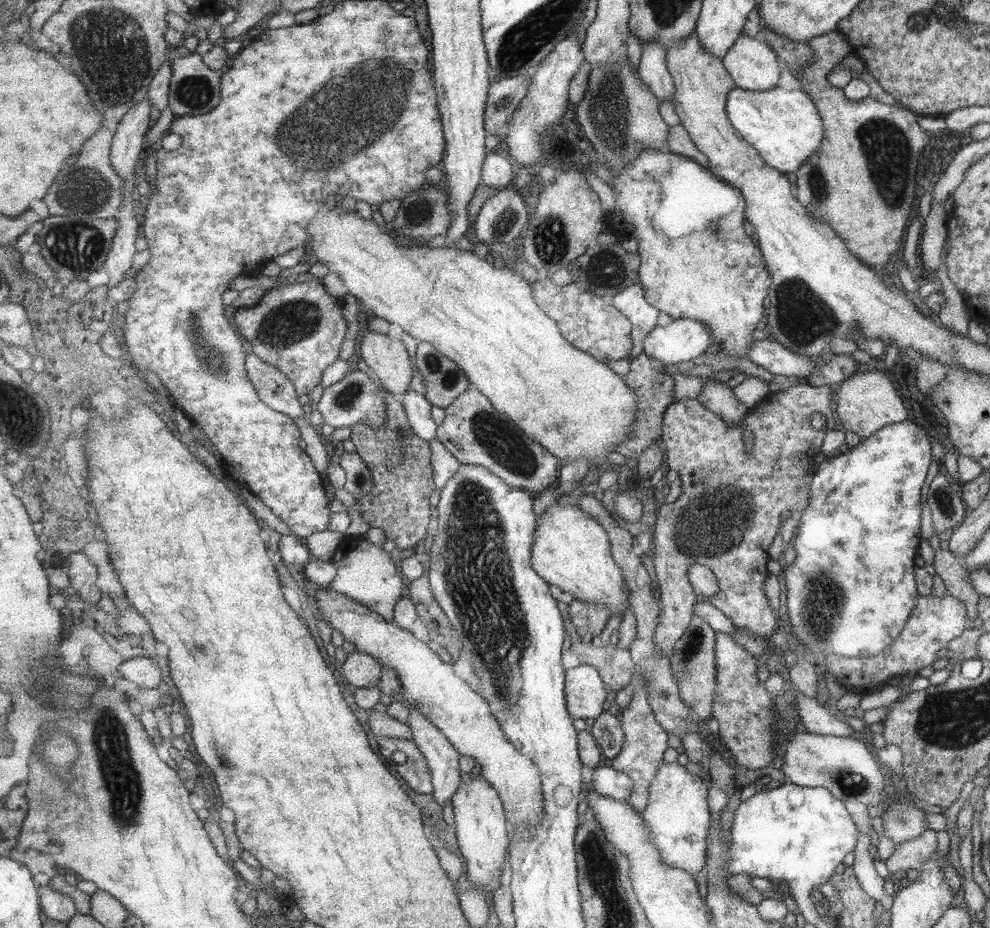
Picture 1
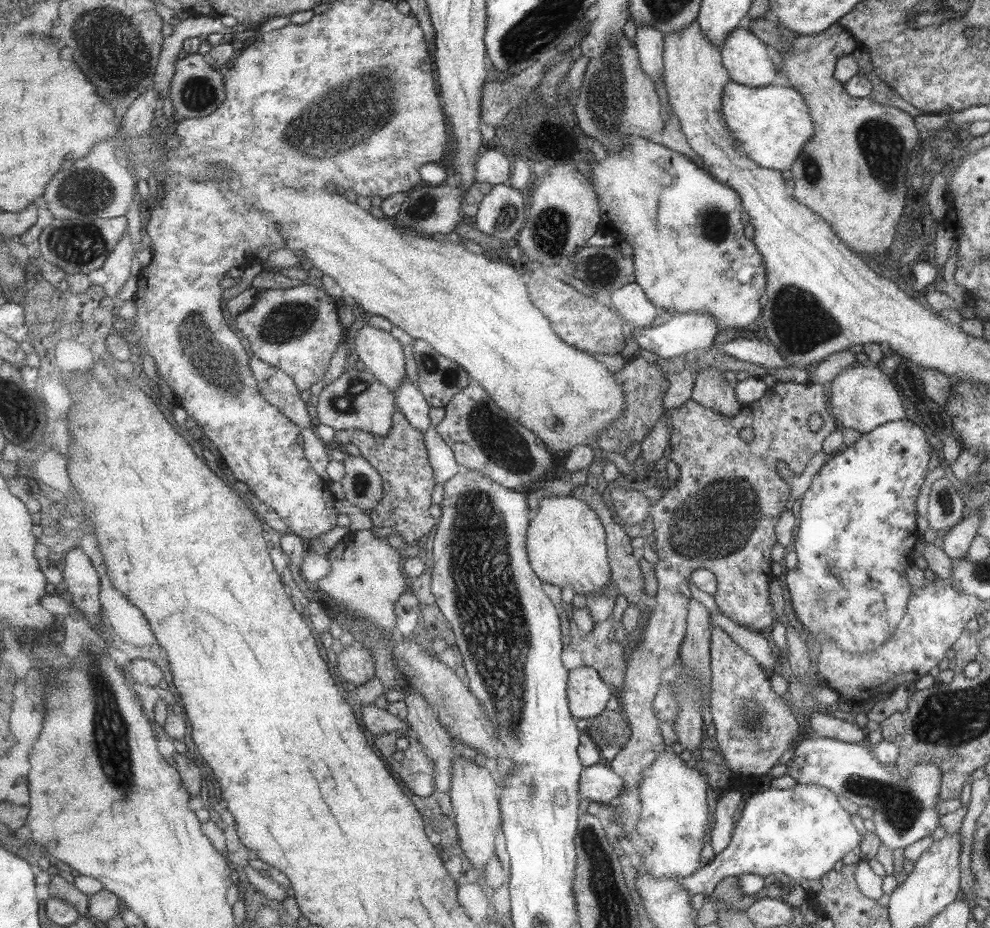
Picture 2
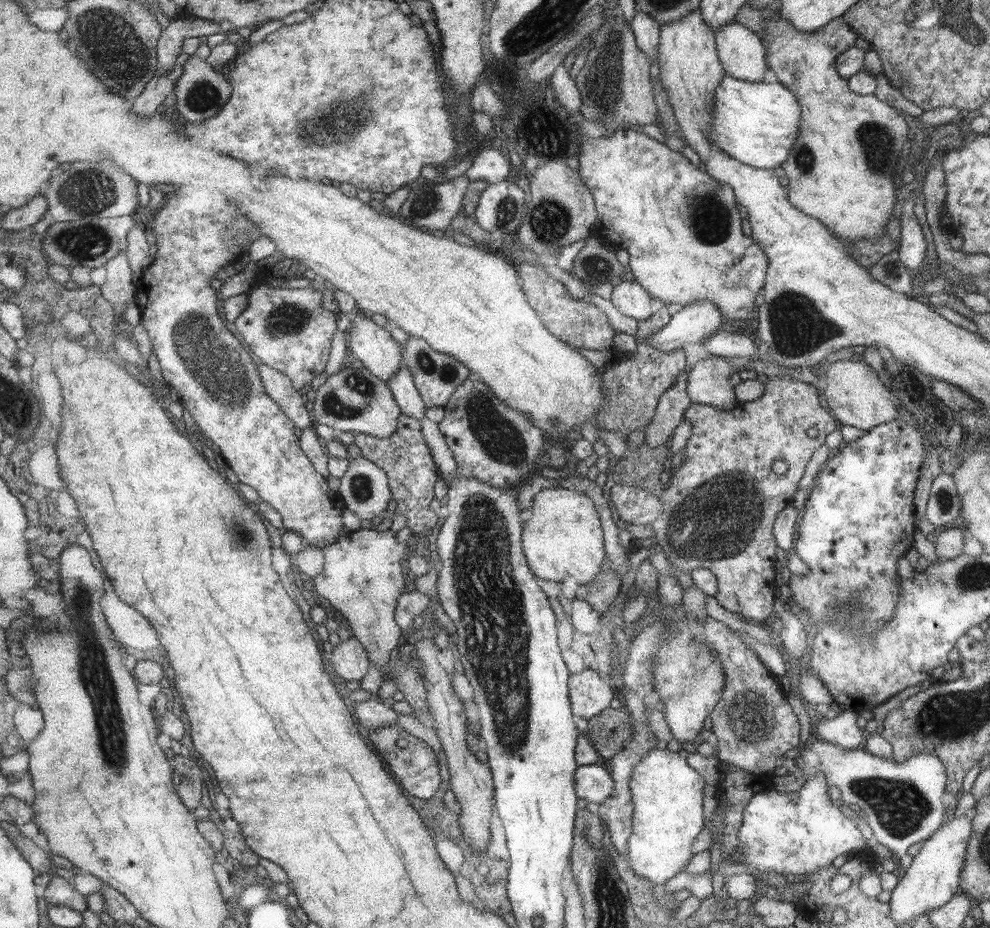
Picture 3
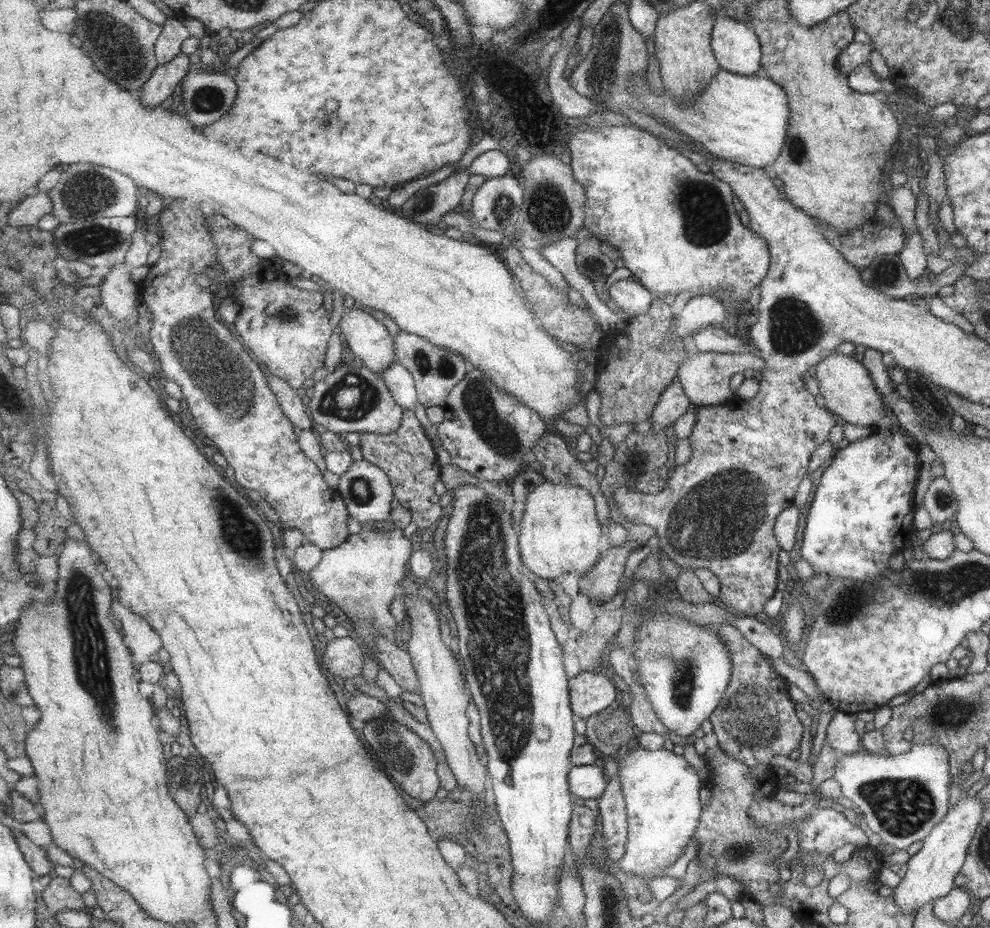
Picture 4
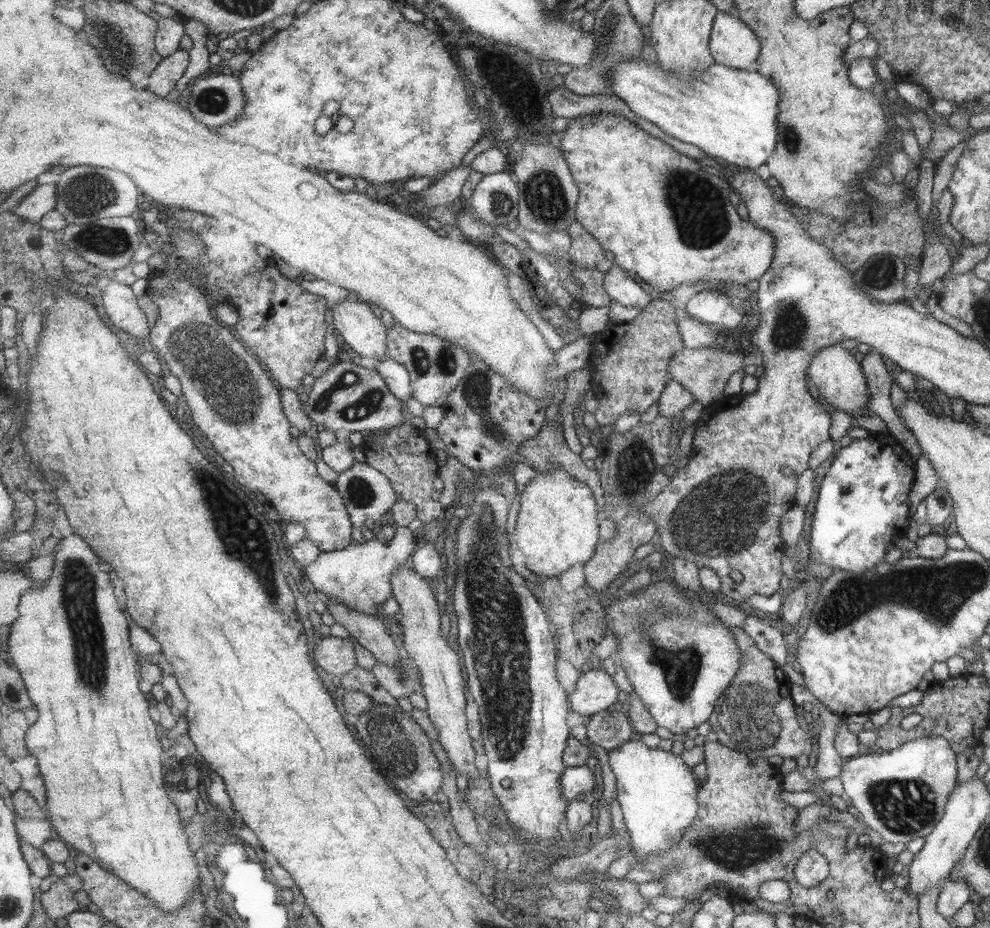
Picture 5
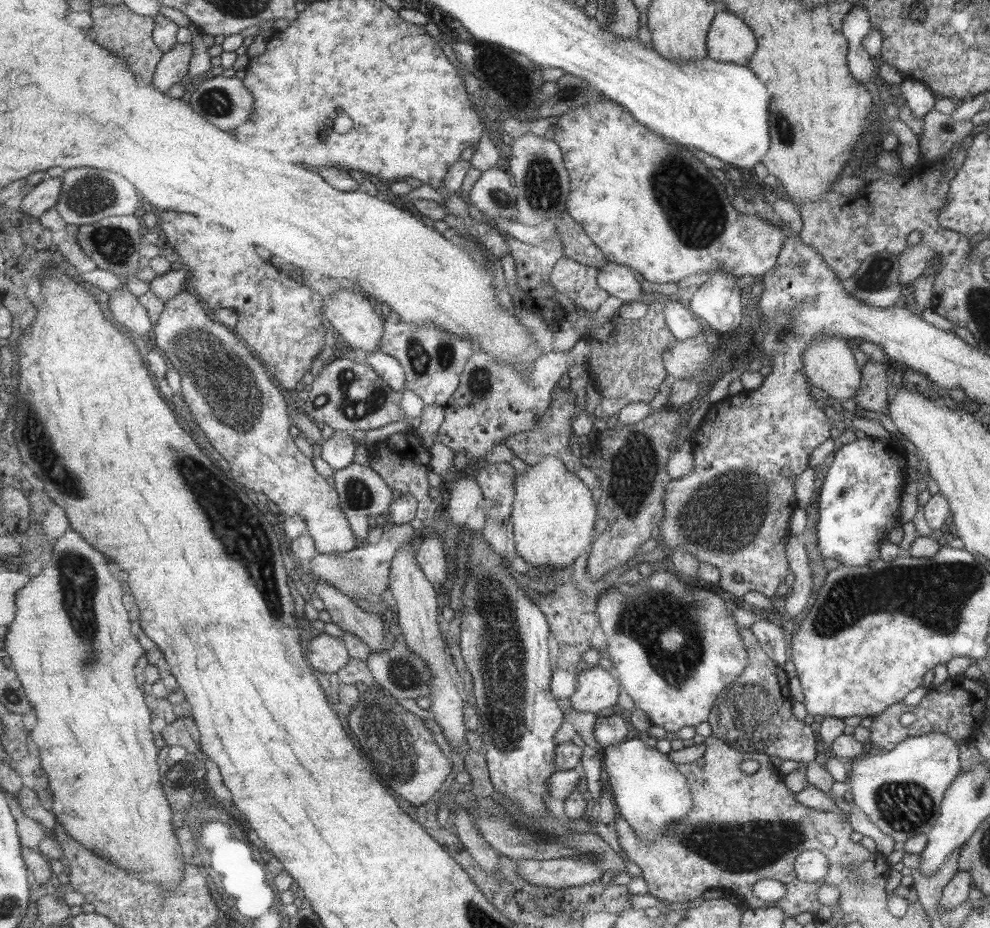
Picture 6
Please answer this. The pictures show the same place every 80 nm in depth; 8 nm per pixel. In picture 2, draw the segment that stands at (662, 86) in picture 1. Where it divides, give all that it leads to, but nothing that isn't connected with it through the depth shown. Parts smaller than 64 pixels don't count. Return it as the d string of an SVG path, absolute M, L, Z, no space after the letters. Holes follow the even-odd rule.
M651 26L636 27L635 48L641 61L642 70L650 75L651 82L663 80L663 46L664 36Z

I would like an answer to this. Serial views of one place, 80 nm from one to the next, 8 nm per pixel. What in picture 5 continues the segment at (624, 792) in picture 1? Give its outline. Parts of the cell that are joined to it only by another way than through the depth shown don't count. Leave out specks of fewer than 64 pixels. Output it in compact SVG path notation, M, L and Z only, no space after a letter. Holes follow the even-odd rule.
M585 765L566 767L561 783L561 794L563 800L571 801L578 794L597 795L599 790L599 776L594 776L594 772Z

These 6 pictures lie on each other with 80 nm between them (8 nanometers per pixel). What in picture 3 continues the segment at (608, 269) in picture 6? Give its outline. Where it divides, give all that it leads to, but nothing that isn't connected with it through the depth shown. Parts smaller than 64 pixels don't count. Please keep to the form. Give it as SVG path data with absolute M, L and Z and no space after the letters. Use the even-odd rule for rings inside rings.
M621 281L613 285L610 303L622 316L635 321L643 321L653 315L650 294L634 281Z

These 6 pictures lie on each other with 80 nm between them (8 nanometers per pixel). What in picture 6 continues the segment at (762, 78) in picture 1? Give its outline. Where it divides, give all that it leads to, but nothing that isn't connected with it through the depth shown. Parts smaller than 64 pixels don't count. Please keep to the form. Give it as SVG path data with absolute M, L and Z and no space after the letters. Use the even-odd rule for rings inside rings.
M718 9L706 38L707 57L717 62L748 62L758 48L750 27L738 15Z

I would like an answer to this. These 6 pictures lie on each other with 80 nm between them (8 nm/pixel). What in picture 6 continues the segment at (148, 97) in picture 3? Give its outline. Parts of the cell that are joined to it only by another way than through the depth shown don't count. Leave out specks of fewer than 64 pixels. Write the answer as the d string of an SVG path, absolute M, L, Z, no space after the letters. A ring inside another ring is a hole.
M177 43L173 49L164 53L163 60L158 64L152 85L167 93L173 84L179 84L189 74L189 62L193 58L194 44Z

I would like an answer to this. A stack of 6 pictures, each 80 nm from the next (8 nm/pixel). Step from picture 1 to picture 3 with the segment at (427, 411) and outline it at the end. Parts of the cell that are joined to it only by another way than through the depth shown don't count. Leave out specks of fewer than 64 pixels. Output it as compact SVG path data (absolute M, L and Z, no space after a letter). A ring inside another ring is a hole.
M403 366L399 373L389 381L388 386L391 388L396 402L402 408L402 414L419 421L426 417L429 408L415 385L409 367Z

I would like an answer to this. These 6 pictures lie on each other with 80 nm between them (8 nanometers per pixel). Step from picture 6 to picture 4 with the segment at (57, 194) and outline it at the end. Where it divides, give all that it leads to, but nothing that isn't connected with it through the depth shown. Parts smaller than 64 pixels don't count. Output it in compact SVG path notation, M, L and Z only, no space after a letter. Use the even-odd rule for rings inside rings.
M41 191L28 196L18 206L11 208L4 222L10 226L34 226L53 210L53 201L49 191Z

